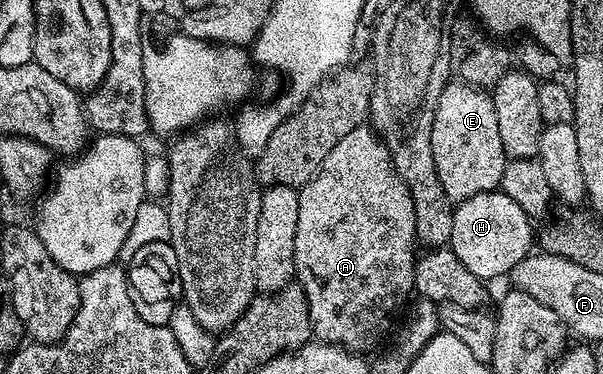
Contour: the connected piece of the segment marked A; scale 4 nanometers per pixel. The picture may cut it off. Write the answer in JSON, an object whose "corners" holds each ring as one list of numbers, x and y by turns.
{"corners":[[362,126,351,130,351,134,339,138,339,142,331,150,331,154,327,155,323,166,303,185,298,191,297,197,299,198,299,226,295,226,295,266,297,267,295,280,307,294,313,335,318,341,335,344,339,348,348,348,350,352,368,353,368,348,375,347,381,339,384,341,394,331,393,319,396,318,397,311,401,307,403,307,402,309,406,307,405,299,409,295,413,296,415,292,413,246,415,247,416,218,409,187,403,182,403,178,399,178,399,174,391,162,391,154,380,136,373,131,372,127]]}

